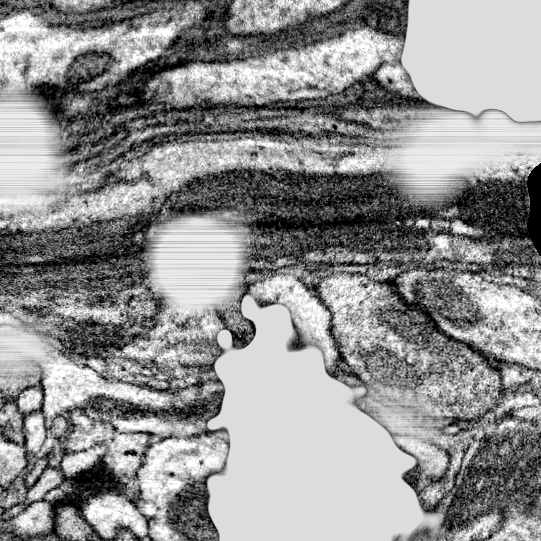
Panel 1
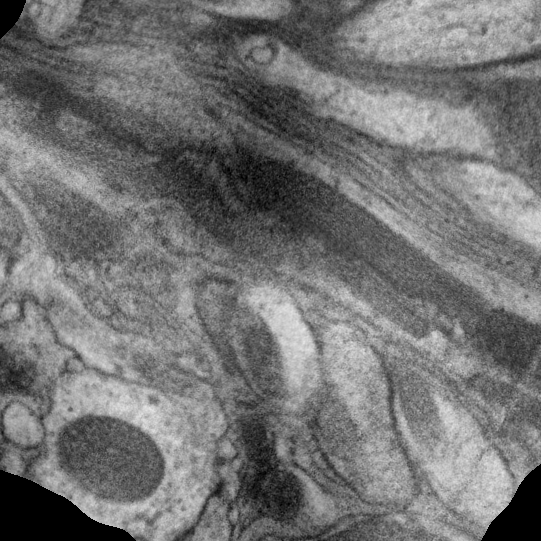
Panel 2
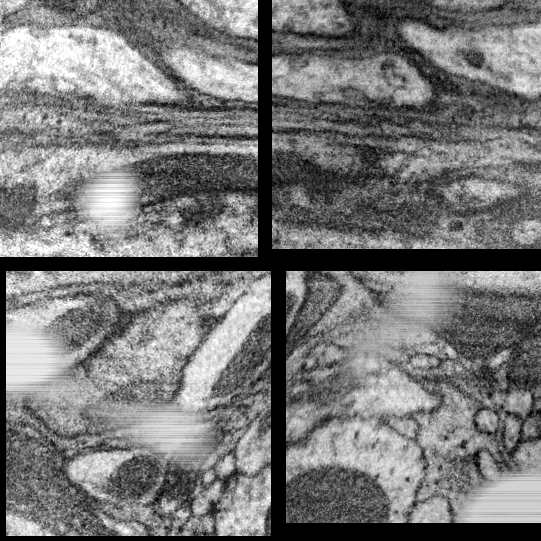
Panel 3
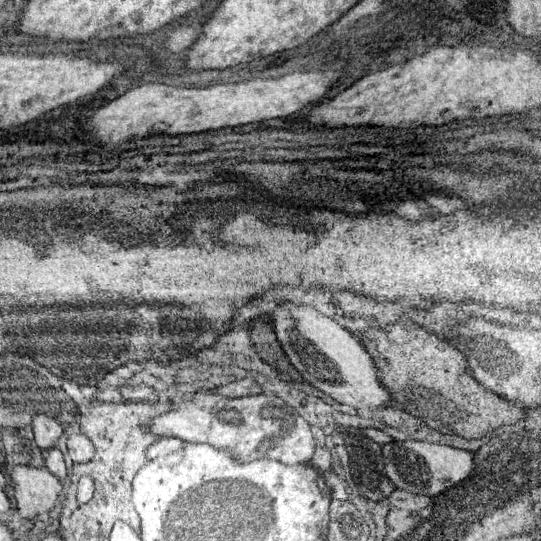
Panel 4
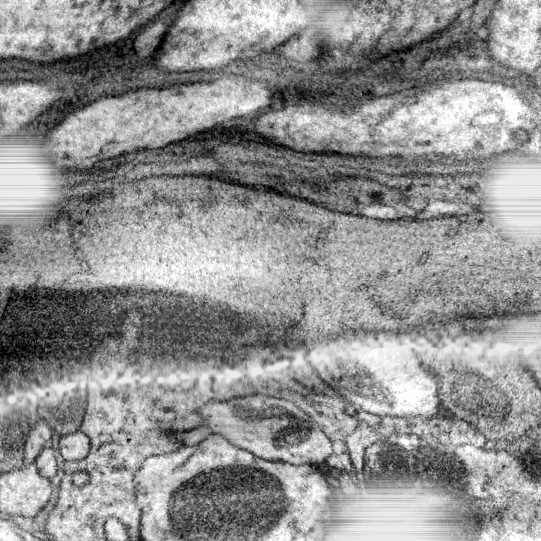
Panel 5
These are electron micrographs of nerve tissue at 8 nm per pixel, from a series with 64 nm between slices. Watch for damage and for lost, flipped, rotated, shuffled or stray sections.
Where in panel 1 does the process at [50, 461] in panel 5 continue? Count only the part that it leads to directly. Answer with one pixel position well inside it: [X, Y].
[34, 432]

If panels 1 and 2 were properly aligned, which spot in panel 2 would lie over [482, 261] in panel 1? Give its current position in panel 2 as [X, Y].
[461, 375]

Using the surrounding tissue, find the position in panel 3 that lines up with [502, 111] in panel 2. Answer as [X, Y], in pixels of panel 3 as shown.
[132, 2]

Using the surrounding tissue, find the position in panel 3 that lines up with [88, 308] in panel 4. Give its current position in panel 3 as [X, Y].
[467, 292]

